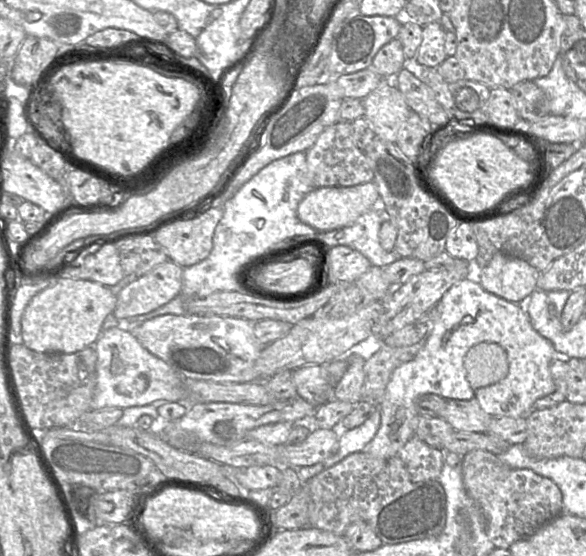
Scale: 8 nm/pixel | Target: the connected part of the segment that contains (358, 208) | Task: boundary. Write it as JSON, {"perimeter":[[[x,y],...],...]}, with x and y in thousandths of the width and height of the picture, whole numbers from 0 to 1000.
{"perimeter":[[[637,326],[594,336],[544,336],[512,362],[507,388],[514,399],[541,415],[556,417],[594,406],[614,387],[645,371],[645,340]]]}

